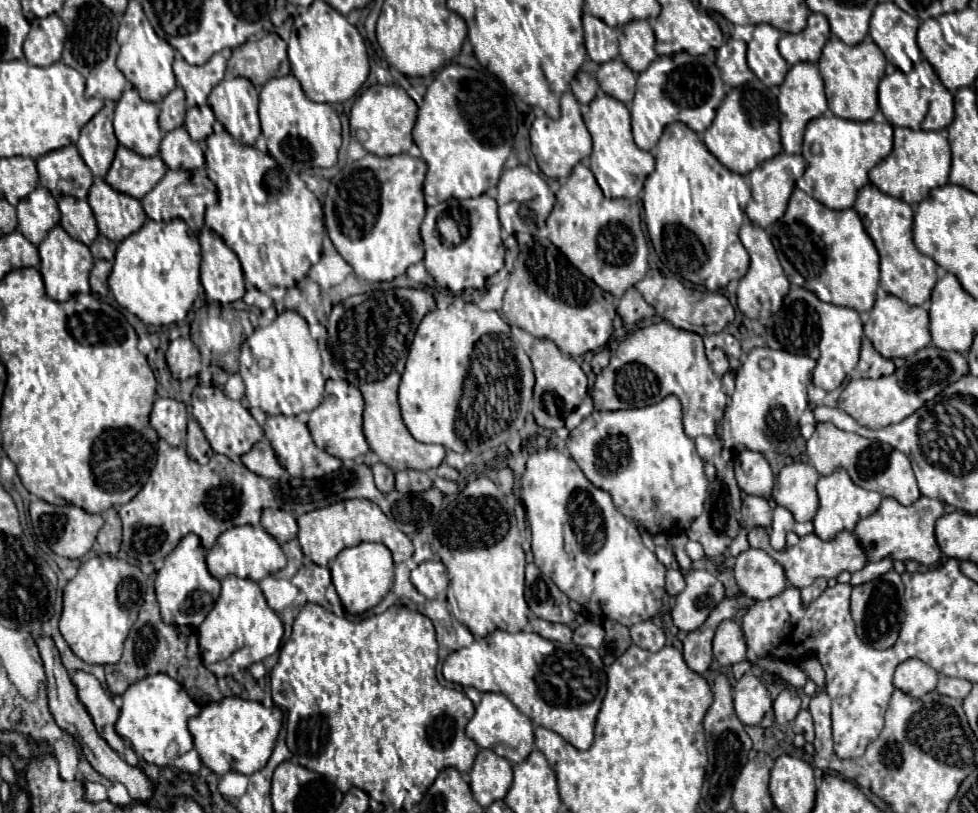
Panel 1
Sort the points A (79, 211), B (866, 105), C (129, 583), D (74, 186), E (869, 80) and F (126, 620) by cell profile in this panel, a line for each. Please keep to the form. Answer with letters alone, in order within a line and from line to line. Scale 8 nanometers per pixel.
A
B E
C F
D

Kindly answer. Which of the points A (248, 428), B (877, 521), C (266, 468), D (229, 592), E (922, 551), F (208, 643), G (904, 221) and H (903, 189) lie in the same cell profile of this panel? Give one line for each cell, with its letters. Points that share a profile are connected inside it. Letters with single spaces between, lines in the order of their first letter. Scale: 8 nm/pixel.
A
B E
C
D F
G
H

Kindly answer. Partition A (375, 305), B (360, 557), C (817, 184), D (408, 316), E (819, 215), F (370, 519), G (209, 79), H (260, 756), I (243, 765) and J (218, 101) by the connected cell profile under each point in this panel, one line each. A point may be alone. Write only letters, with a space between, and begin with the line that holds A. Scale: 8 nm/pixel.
A D
B
C
E
F
G
H I
J

